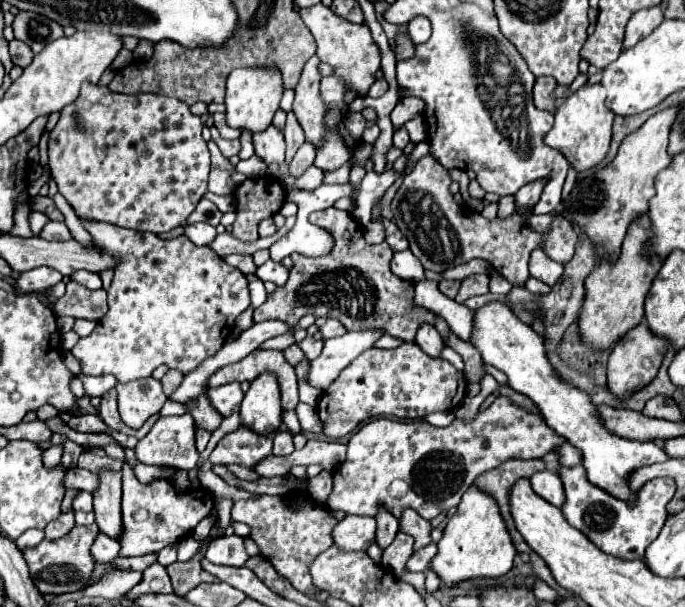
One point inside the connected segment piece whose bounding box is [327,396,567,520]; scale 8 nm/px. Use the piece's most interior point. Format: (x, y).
(401, 465)

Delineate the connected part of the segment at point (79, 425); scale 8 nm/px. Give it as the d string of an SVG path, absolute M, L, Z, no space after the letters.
M81 414L81 416L73 416L67 424L69 424L71 428L79 430L79 432L107 432L107 430L109 430L97 414Z

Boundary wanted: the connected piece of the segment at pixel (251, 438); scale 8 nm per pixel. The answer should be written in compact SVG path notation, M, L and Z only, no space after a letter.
M239 426L233 434L227 434L217 448L211 452L213 464L239 464L245 468L255 468L261 460L269 458L273 452L273 440L269 436L259 436L253 430Z

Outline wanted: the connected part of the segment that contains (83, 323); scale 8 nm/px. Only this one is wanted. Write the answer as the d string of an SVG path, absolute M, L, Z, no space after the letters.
M79 318L79 320L75 320L73 330L75 330L79 336L89 336L89 334L93 332L95 324L97 324L95 320L83 320L83 318Z

